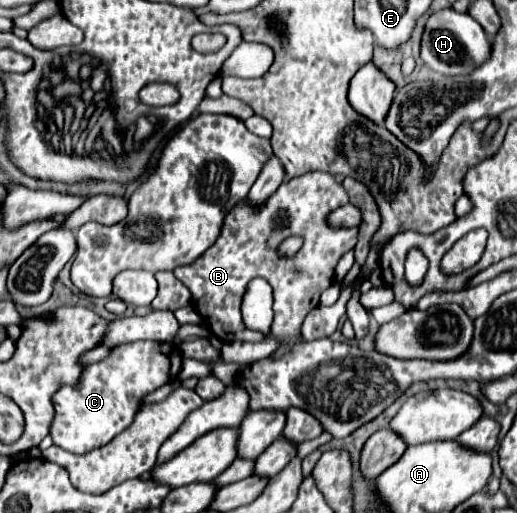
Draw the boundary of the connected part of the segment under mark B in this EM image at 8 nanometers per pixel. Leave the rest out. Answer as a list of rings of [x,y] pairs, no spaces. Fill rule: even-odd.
[[[308,173],[294,177],[270,195],[262,205],[250,205],[248,199],[240,199],[224,219],[220,237],[200,259],[190,265],[176,267],[172,273],[192,293],[192,305],[202,315],[208,329],[222,341],[264,341],[262,331],[248,329],[242,319],[242,299],[248,283],[262,277],[274,289],[274,321],[270,335],[280,343],[276,359],[290,353],[294,345],[302,341],[302,321],[318,305],[318,295],[332,283],[334,267],[344,253],[356,245],[358,229],[330,229],[326,215],[348,203],[348,195],[342,185],[330,173]],[[298,235],[304,239],[300,251],[292,257],[278,253],[284,239]]]

